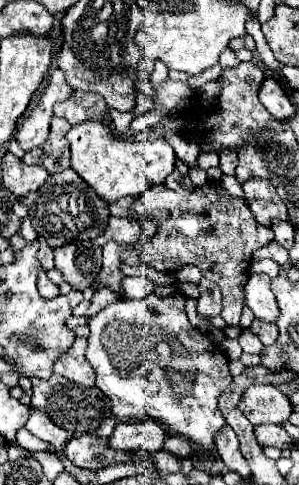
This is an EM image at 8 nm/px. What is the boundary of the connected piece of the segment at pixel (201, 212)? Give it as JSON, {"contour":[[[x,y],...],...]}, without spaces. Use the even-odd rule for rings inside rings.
{"contour":[[[208,181],[202,187],[195,188],[192,194],[180,196],[164,186],[154,186],[148,192],[144,192],[138,200],[132,202],[130,212],[144,212],[144,216],[156,218],[160,216],[156,234],[148,240],[148,244],[142,250],[142,262],[160,270],[160,272],[176,272],[186,264],[192,264],[200,268],[202,276],[216,282],[222,292],[222,312],[220,316],[226,320],[228,326],[240,326],[240,312],[244,308],[244,282],[248,282],[248,266],[252,262],[254,250],[268,246],[274,240],[272,228],[262,226],[252,218],[252,212],[246,208],[246,202],[242,198],[230,196],[217,181]]]}

